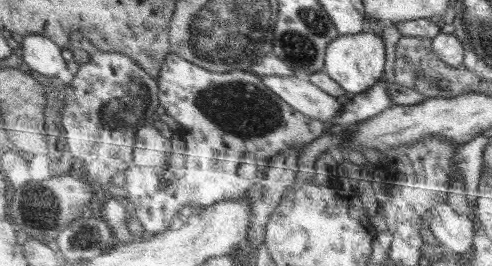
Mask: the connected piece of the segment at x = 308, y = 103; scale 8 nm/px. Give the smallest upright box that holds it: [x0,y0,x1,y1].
[261,74,342,121]

